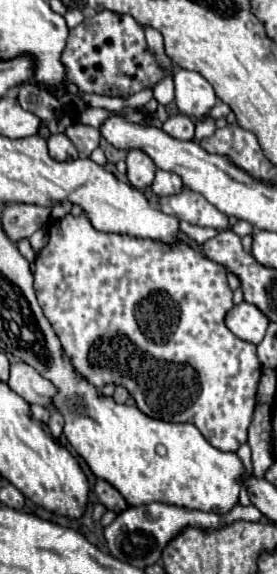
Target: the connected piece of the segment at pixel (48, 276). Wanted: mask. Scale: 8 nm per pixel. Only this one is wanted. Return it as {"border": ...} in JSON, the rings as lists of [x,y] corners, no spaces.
{"border":[[[65,215],[63,219],[57,219],[49,225],[47,229],[49,233],[49,243],[47,247],[37,255],[35,259],[35,291],[37,291],[37,299],[39,305],[47,317],[47,321],[51,323],[55,335],[61,341],[61,347],[65,351],[65,355],[69,357],[73,369],[77,371],[77,375],[85,381],[89,381],[93,387],[103,389],[105,385],[113,383],[117,387],[125,387],[129,391],[129,395],[135,399],[137,407],[141,413],[145,413],[147,417],[153,419],[161,419],[161,421],[171,421],[171,423],[193,423],[203,437],[217,449],[221,451],[237,451],[239,445],[243,445],[247,441],[247,429],[253,417],[253,409],[257,403],[257,383],[261,377],[261,363],[257,359],[257,351],[255,345],[245,343],[241,339],[237,339],[227,327],[225,327],[225,313],[233,307],[233,293],[227,285],[227,271],[225,267],[205,259],[205,255],[201,251],[195,251],[191,247],[185,245],[161,245],[149,239],[133,239],[129,235],[113,235],[113,233],[101,233],[97,229],[91,227],[89,219],[85,215],[73,217],[73,215]]]}

